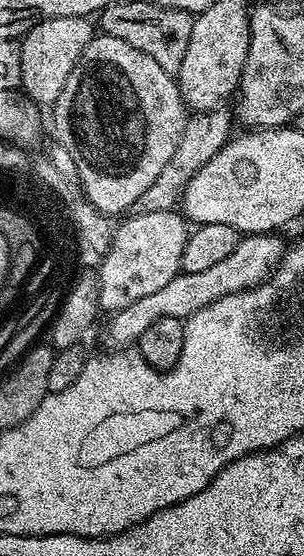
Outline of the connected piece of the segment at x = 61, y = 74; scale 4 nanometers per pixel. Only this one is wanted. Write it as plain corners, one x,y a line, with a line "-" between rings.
51,17
21,36
19,58
23,77
20,90
24,98
38,105
56,103
59,93
63,93
63,85
67,85
67,77
71,77
71,69
75,69
83,49
87,49
89,42
95,38
95,27
91,24
83,17

